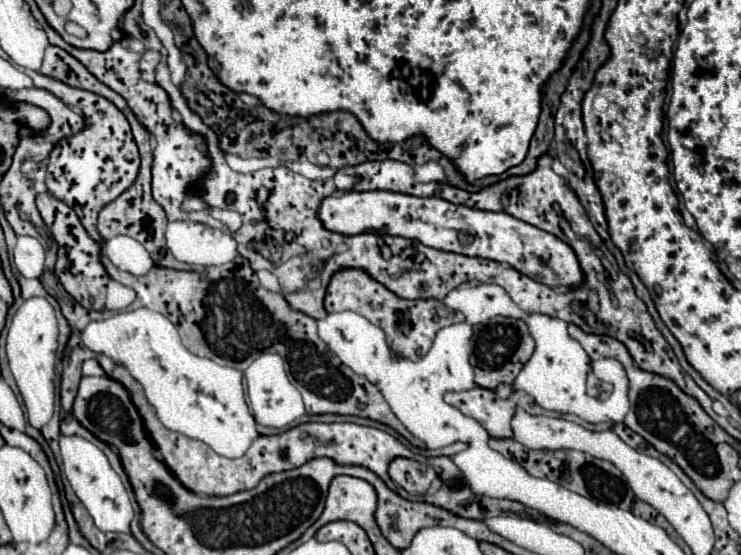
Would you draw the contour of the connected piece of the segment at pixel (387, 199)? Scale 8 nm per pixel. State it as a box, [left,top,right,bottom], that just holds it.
[320,191,584,287]

